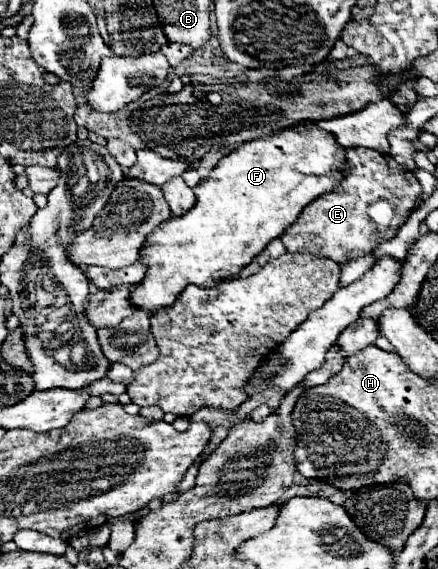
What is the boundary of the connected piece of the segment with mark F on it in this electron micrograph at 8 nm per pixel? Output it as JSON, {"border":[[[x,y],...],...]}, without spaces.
{"border":[[[302,122],[302,124],[304,124],[304,128],[300,128],[300,126],[290,126],[290,128],[284,128],[282,132],[276,132],[276,134],[272,134],[272,136],[268,136],[268,138],[256,138],[256,140],[252,140],[252,142],[246,142],[246,144],[242,144],[238,150],[234,150],[234,152],[230,152],[228,156],[224,156],[224,158],[210,170],[210,176],[208,176],[206,180],[202,180],[202,182],[194,188],[194,194],[196,194],[196,204],[194,204],[194,208],[192,208],[188,214],[180,216],[180,218],[172,218],[170,222],[162,222],[162,226],[158,226],[158,230],[154,230],[154,232],[146,238],[146,246],[142,248],[142,262],[146,262],[148,270],[146,270],[146,278],[136,286],[136,290],[132,290],[132,304],[134,304],[134,306],[138,306],[138,308],[142,308],[142,310],[148,310],[150,314],[154,314],[154,312],[158,312],[158,310],[162,310],[162,308],[166,308],[166,306],[172,306],[174,300],[178,298],[178,294],[180,294],[188,284],[196,284],[196,286],[202,286],[202,288],[210,288],[212,284],[218,284],[218,282],[224,280],[224,278],[236,276],[238,270],[242,270],[246,264],[250,264],[250,260],[252,260],[254,256],[258,256],[258,254],[266,248],[266,244],[268,244],[270,240],[280,238],[282,232],[284,232],[290,224],[296,222],[298,214],[302,212],[302,208],[304,208],[306,204],[310,204],[314,198],[322,196],[324,192],[334,190],[334,188],[342,182],[342,178],[344,178],[344,176],[348,174],[348,170],[350,170],[350,164],[348,164],[348,160],[346,160],[346,150],[334,140],[334,136],[332,136],[330,132],[318,128],[314,122]]]}

